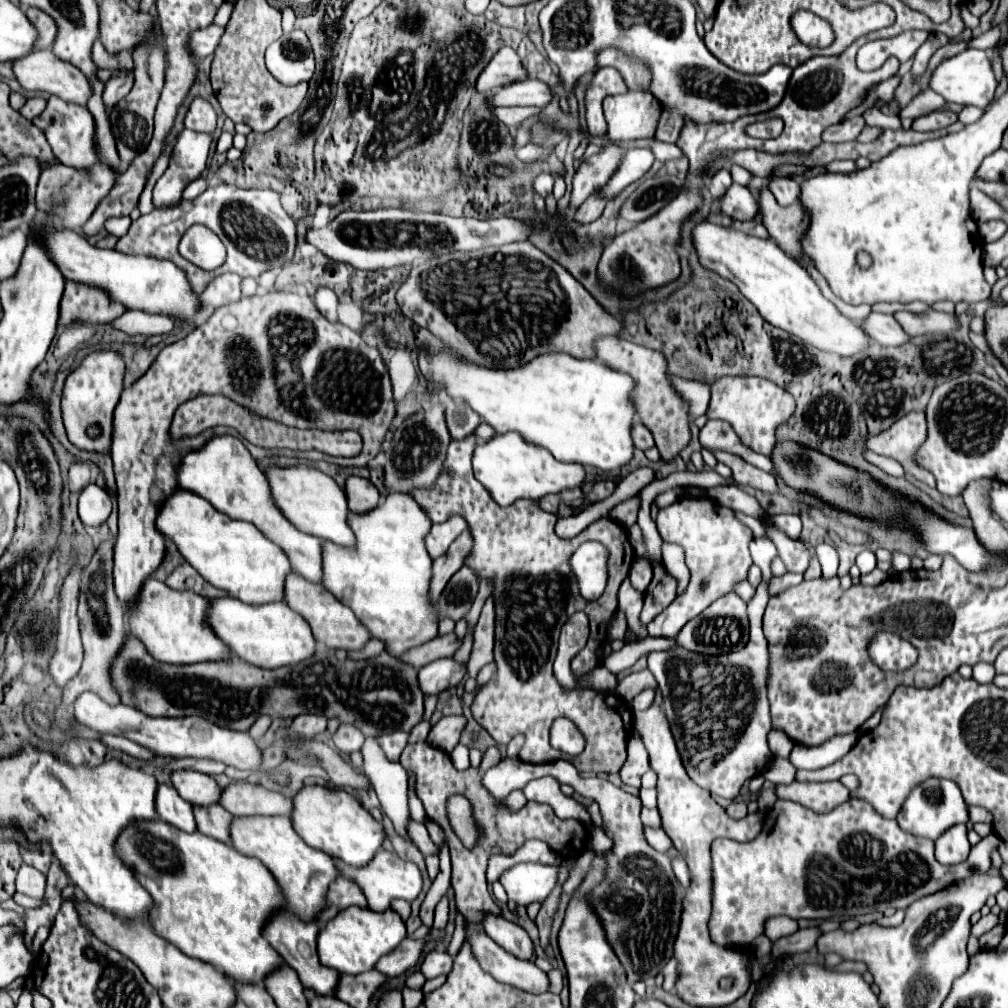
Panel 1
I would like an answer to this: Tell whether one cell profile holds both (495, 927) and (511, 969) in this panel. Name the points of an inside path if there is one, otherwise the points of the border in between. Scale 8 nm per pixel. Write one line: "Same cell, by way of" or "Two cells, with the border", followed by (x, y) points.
Two cells, with the border (481, 929), (496, 944), (499, 944), (506, 952), (512, 954), (512, 956), (520, 960), (530, 961)

